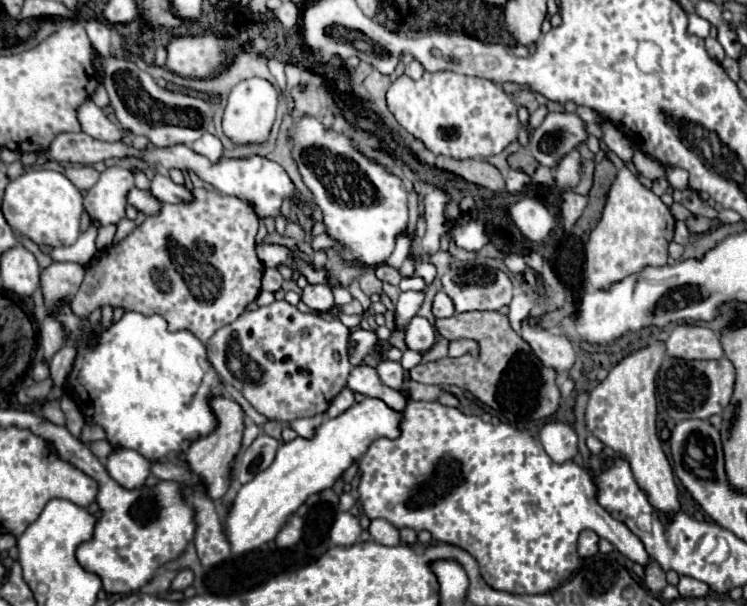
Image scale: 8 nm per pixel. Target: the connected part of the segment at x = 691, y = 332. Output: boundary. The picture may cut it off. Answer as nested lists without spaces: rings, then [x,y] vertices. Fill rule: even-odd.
[[[680,323],[672,329],[666,341],[666,353],[680,359],[722,359],[724,349],[718,335],[692,323]]]

